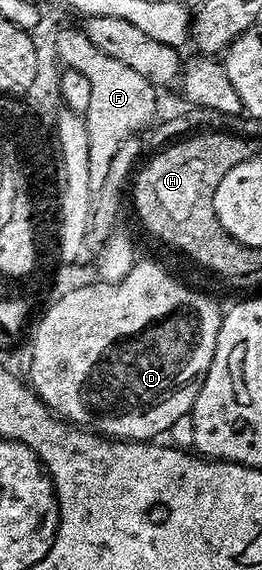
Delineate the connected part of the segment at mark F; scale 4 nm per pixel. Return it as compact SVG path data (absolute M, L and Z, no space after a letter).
M82 28L67 29L55 41L55 49L66 68L81 71L85 79L93 87L93 99L89 99L89 107L85 114L88 129L89 147L89 179L92 186L97 187L105 179L109 163L113 155L125 139L136 136L151 121L155 113L156 86L147 79L123 66L114 59L106 57L83 34Z

